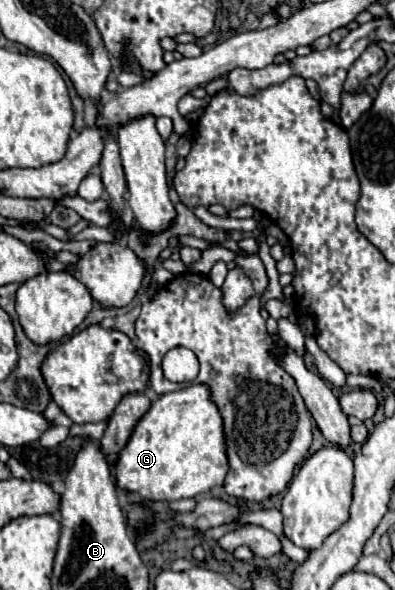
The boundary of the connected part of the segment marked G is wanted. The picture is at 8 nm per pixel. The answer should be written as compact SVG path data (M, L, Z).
M191 384L185 390L159 396L135 424L129 442L113 464L113 474L117 488L137 492L145 500L193 498L221 486L227 474L223 422L211 404L207 386Z

